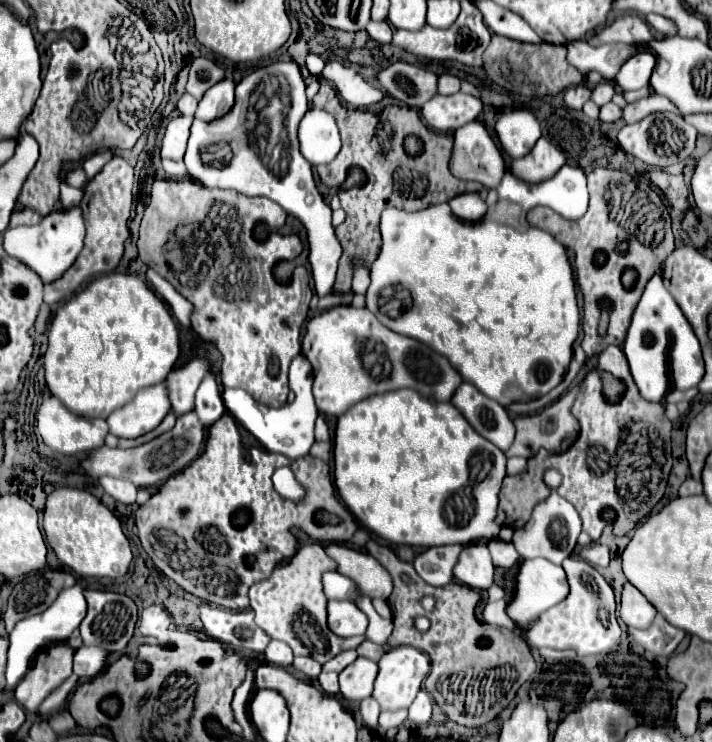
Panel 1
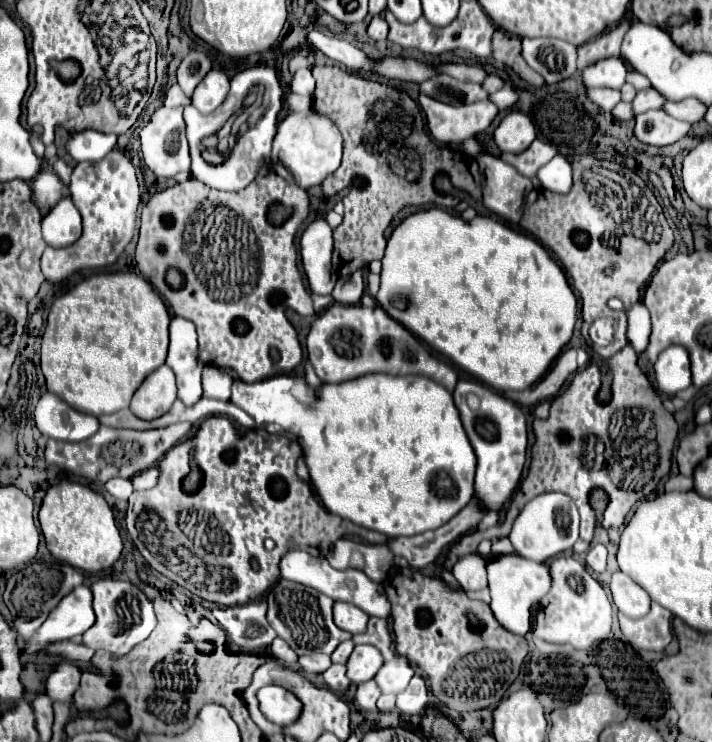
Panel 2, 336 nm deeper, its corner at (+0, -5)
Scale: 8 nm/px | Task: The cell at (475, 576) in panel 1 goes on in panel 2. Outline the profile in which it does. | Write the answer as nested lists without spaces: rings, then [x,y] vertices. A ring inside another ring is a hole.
[[[468,554],[460,558],[452,568],[452,574],[466,592],[486,588],[486,560],[480,554]]]

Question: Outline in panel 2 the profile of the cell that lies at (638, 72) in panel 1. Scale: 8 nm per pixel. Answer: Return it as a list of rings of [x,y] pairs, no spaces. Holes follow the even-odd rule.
[[[604,58],[582,70],[586,88],[622,88],[626,82],[626,64],[620,58]]]

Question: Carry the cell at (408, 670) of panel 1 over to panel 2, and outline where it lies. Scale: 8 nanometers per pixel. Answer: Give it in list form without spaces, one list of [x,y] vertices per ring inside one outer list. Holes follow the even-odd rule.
[[[394,656],[390,662],[384,662],[374,680],[384,694],[398,694],[408,686],[412,676],[414,668],[410,666],[410,662],[404,656]]]

